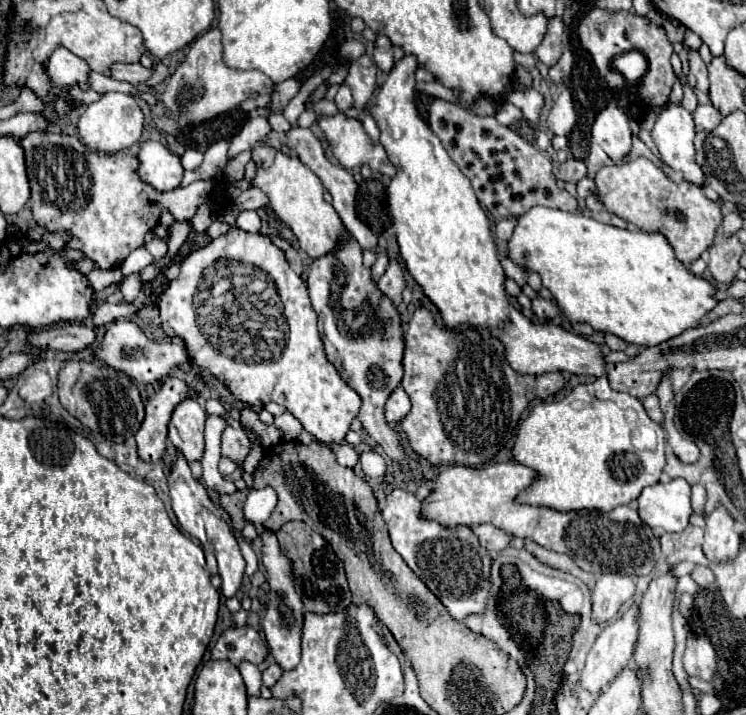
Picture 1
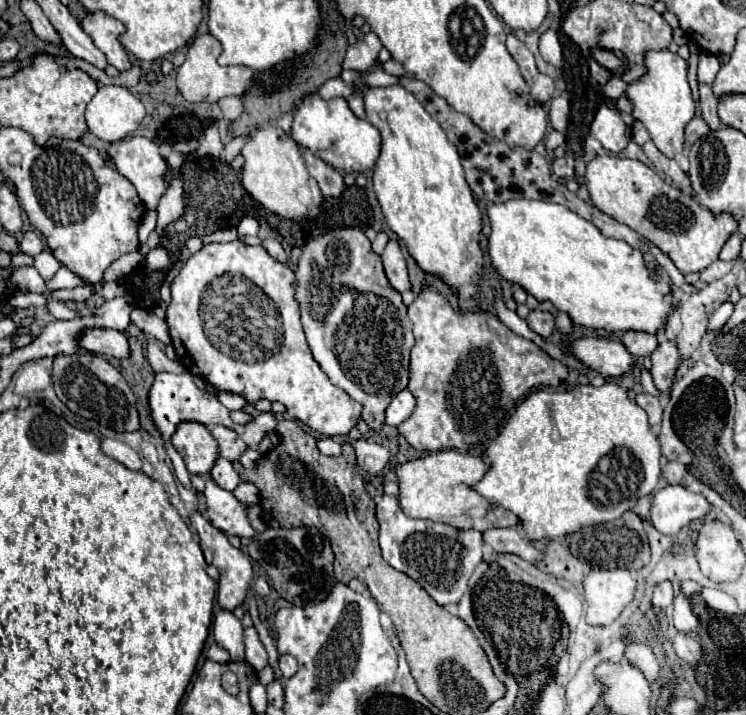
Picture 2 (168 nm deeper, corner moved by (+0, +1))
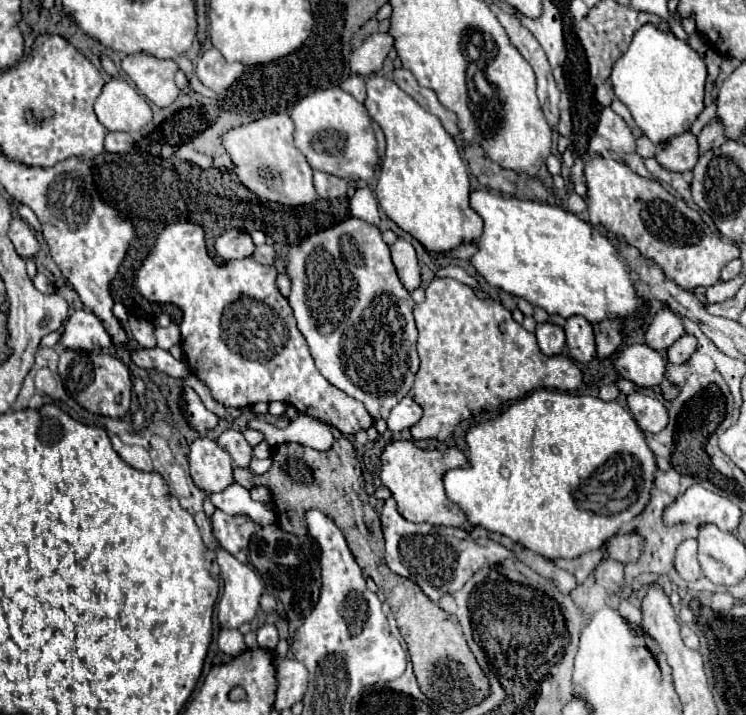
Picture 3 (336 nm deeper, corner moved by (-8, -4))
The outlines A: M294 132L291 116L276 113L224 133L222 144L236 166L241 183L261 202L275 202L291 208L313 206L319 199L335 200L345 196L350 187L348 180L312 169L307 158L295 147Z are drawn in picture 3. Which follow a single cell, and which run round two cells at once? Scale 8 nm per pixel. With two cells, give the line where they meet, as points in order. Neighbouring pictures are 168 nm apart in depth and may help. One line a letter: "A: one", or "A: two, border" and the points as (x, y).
A: two, border (314, 170), (313, 186), (320, 198)

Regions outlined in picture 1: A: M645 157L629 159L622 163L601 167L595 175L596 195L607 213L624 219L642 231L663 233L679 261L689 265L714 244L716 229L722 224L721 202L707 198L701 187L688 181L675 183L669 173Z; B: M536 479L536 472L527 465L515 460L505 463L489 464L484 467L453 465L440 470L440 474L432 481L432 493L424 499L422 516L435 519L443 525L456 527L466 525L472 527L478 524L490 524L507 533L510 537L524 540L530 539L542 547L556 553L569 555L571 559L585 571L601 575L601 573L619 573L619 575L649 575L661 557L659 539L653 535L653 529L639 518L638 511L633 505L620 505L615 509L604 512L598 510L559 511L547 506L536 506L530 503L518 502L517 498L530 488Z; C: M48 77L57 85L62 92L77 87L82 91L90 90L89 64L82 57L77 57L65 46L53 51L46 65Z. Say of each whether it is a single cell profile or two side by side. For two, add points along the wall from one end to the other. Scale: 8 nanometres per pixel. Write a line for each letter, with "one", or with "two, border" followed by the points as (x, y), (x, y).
A: one
B: one
C: one

